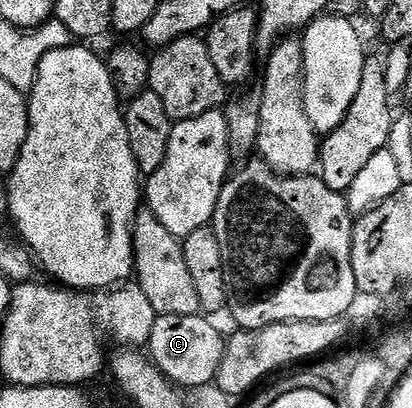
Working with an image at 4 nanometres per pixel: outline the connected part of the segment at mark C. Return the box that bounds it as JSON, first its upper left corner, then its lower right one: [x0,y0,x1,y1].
[147,315,227,390]

